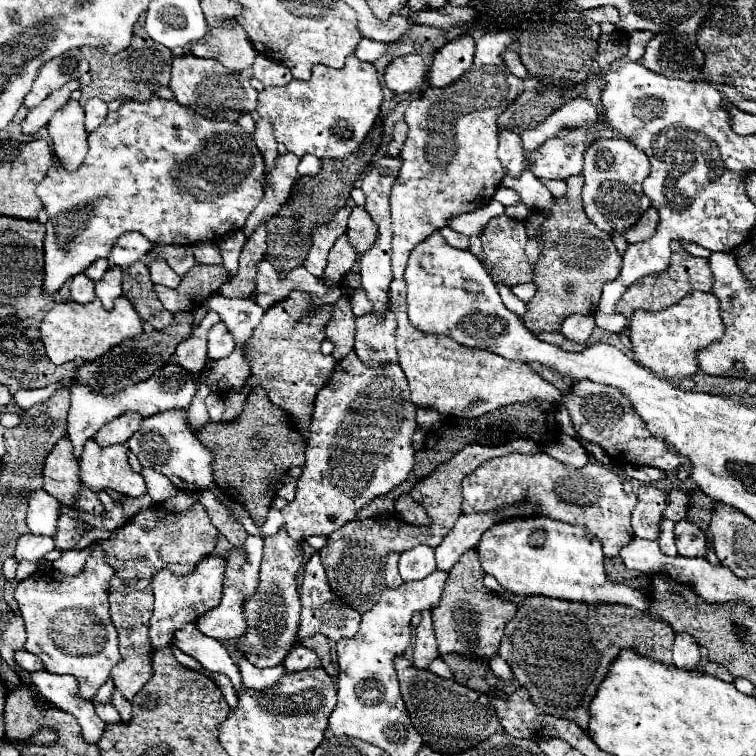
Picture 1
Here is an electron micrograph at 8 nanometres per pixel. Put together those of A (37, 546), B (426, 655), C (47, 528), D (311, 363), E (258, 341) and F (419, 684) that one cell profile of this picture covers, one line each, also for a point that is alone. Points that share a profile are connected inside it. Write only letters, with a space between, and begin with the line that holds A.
A
B
C
D E
F

